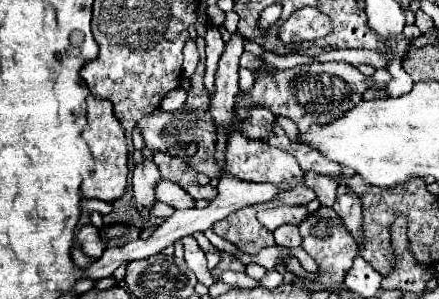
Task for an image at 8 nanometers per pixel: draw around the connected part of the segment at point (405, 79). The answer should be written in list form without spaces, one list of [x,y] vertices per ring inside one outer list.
[[[381,52],[385,58],[389,58],[389,66],[387,70],[391,72],[393,80],[387,84],[387,92],[389,96],[401,96],[401,94],[407,94],[411,88],[413,88],[413,78],[403,70],[401,66],[401,58],[397,58],[395,54],[389,54],[389,52]]]

